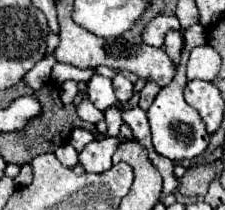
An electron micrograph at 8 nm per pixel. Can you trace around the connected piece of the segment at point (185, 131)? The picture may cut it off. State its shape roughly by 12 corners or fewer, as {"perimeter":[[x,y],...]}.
{"perimeter":[[200,23],[184,31],[176,77],[150,105],[158,155],[180,161],[206,151],[208,131],[184,101],[186,64],[207,42]]}

